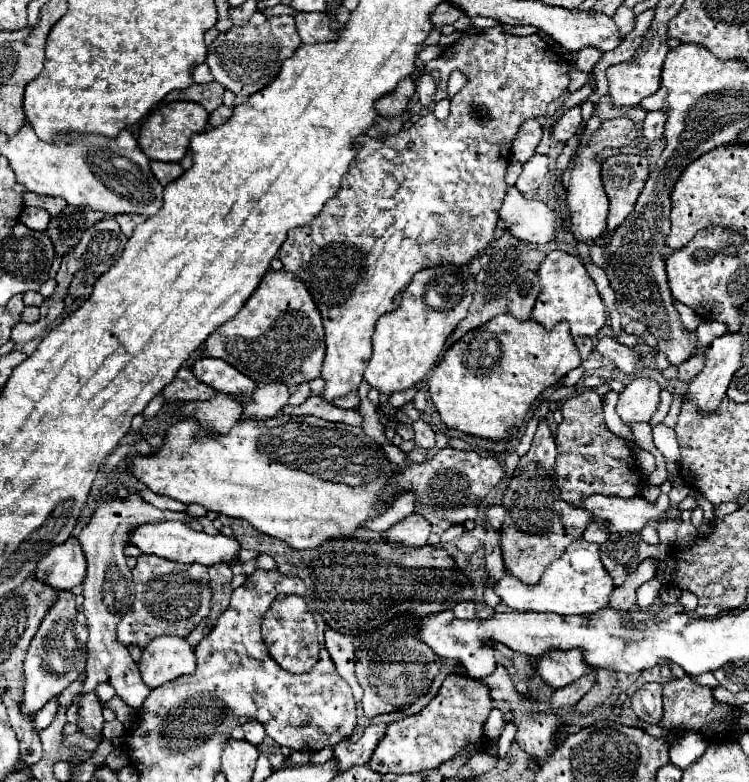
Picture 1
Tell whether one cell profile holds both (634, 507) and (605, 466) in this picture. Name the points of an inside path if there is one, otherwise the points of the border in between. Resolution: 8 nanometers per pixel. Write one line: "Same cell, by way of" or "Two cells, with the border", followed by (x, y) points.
Two cells, with the border (580, 507), (581, 498), (589, 497), (591, 494), (604, 494), (623, 498), (634, 498), (635, 496), (638, 496), (640, 494)

